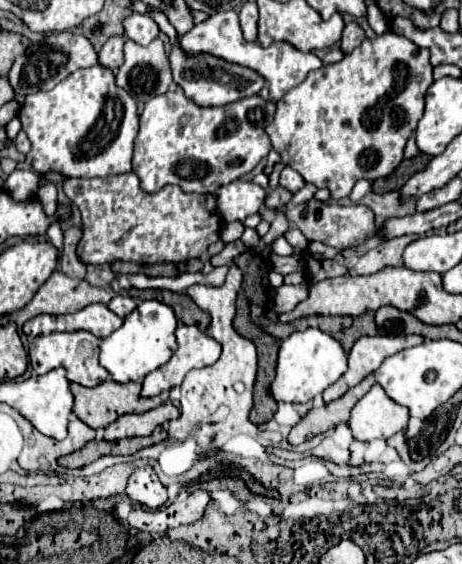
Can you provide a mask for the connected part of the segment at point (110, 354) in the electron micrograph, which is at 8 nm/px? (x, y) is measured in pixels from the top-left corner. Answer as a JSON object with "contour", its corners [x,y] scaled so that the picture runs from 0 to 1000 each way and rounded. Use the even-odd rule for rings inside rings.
{"contour":[[[305,534],[288,555],[279,555],[266,576],[245,587],[219,608],[214,644],[236,658],[245,676],[279,679],[279,676],[310,676],[310,668],[348,647],[357,647],[383,619],[379,605],[379,580],[383,566],[366,541],[348,534]]]}

